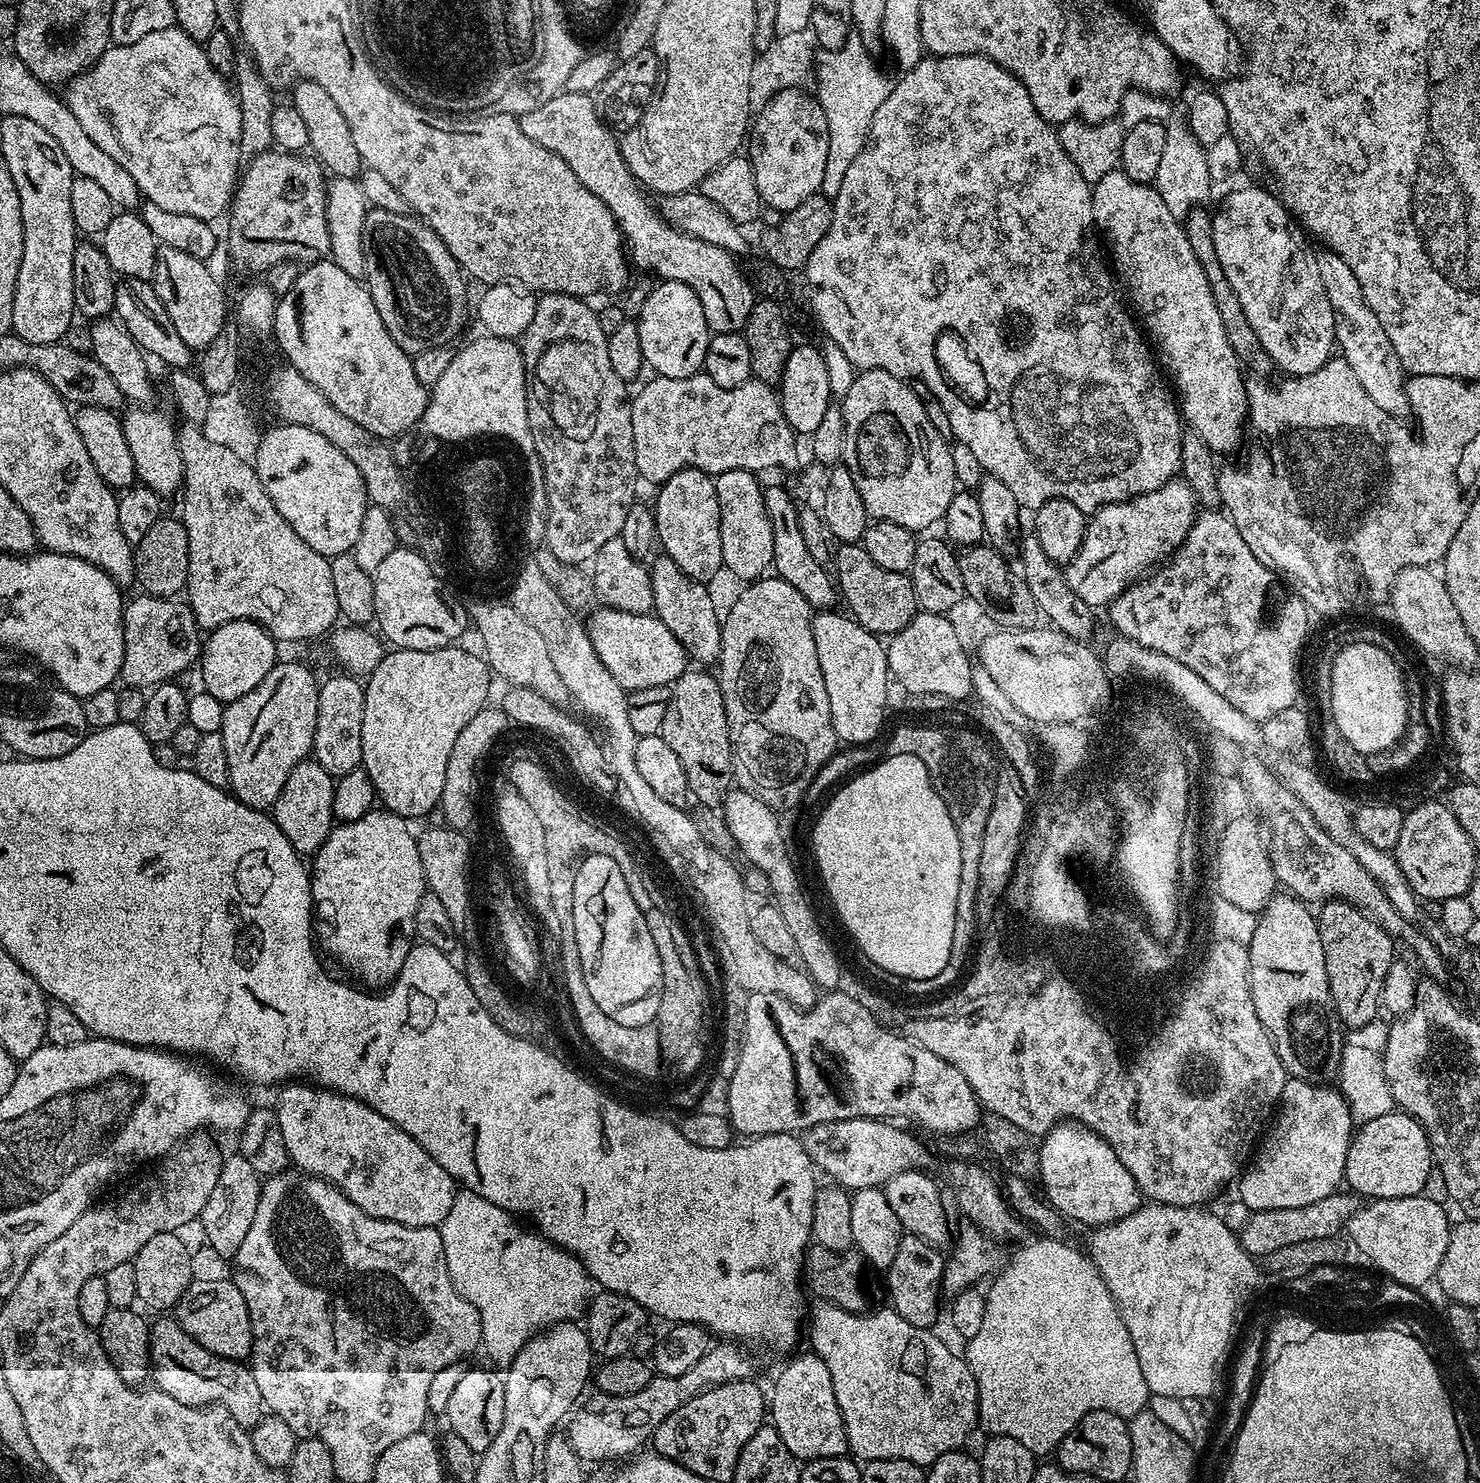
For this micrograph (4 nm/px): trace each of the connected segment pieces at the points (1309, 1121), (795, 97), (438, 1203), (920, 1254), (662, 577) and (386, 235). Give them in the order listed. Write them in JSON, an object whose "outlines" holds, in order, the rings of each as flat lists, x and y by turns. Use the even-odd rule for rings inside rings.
{"outlines":[[[1285,1079,1278,1111,1271,1124,1267,1129,1268,1137,1266,1137,1267,1132,1263,1137,1264,1149,1261,1152,1259,1149,1251,1157,1250,1163,1238,1180,1240,1200,1249,1208,1249,1213,1310,1206,1310,1202,1318,1202,1341,1187,1344,1180,1346,1154,1354,1135,1354,1125,1348,1103,1339,1090,1328,1084,1311,1084,1309,1080]],[[803,87,783,88,778,96,767,97,768,105,761,112,759,109,755,113,750,124,750,135,746,140,746,156,752,161,758,194,768,208,777,208,777,213,780,214,802,206,806,198,817,195,826,174,826,154,830,146,826,114,815,95,811,91,804,91]],[[289,1082,279,1089,274,1109,281,1127,282,1142,288,1153,289,1161,299,1171,320,1176,323,1180,341,1188,358,1206,358,1210,367,1216,379,1220,398,1222,411,1228,435,1228,450,1214,450,1206,454,1206,454,1198,458,1185,422,1146,406,1130,394,1126,390,1118,382,1118,378,1110,366,1106,353,1096,344,1096,341,1092,332,1092,329,1088,321,1088,312,1082]],[[906,1234,898,1242,898,1254,886,1269,888,1296,892,1311,906,1318,910,1326,931,1329,940,1316,940,1296,944,1282,945,1253,939,1247,928,1244,922,1237]],[[657,555,656,561,650,564,650,586,654,590,654,602,652,603,654,615,682,642,689,657,696,660,697,665,712,666,720,659,720,625,721,613,716,613,716,604,708,593,707,583,690,578,680,569,678,562,671,560,669,556]],[[369,207,362,226,362,254,366,258,362,280,374,306,378,306,386,330,390,330,390,338,394,338,394,342,409,354,451,345,451,340,464,328,464,315,470,312,470,306,468,310,465,273,454,254,446,250,446,242,442,242,442,238,438,238,438,234,415,215,390,214,390,210]]]}

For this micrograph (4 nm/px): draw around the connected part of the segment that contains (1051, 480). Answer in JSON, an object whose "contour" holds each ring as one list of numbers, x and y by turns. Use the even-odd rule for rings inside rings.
{"contour":[[928,54,920,59,914,67,907,69,903,75,904,77,900,81,895,81,892,84,886,102,882,102,882,106,878,106,878,114,874,114,872,128,868,131,868,143,858,154,858,158,854,158,850,170,846,170,846,178,842,178,842,190,838,190,838,194,834,197,830,230,822,238,822,242,818,242,818,246,814,246,814,254,810,254,810,258,804,263,802,269,802,275,808,279,808,296,812,299,812,312,816,315,821,330,825,332,824,336,846,354,856,370,881,368,894,374,899,380,924,384,928,388,928,396,937,400,946,410,946,414,950,414,953,437,975,453,975,457,978,458,987,475,998,478,1012,491,1014,498,1018,498,1021,509,1035,510,1051,500,1069,500,1074,502,1074,506,1078,506,1078,510,1082,510,1085,514,1093,514,1104,504,1122,503,1124,500,1158,490,1164,483,1177,479,1182,462,1182,442,1186,435,1177,397,1174,395,1169,381,1168,384,1164,381,1165,373,1162,371,1145,333,1138,327,1129,305,1125,303,1122,296,1122,301,1120,301,1120,296,1116,293,1117,281,1114,279,1113,269,1106,256,1106,261,1104,261,1104,256,1100,253,1100,244,1096,241,1098,229,1094,222,1091,187,1086,182,1086,178,1082,178,1082,174,1078,174,1078,166,1074,166,1074,162,1070,160,1070,154,1066,154,1066,150,1062,150,1059,131,1053,125,1047,124,1042,118,1042,114,1038,114,1026,86,1022,86,1018,77,1013,72,1008,72,1002,66,998,66,998,62,985,56,934,56]]}

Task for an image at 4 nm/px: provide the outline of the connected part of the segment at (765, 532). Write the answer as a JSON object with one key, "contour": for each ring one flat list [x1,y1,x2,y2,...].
{"contour":[[726,470,715,477,722,530,724,568,732,571,740,582,755,582,773,567,774,534,764,501,761,477,746,470]]}

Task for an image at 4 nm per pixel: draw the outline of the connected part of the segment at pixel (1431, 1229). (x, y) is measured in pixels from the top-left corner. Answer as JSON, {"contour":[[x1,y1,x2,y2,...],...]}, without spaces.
{"contour":[[1423,1194,1407,1196,1406,1198,1386,1198,1372,1200,1365,1206,1357,1207,1356,1213,1348,1220,1346,1236,1356,1243,1356,1248,1385,1276,1412,1289,1423,1289,1427,1280,1431,1281,1436,1275,1438,1266,1442,1266,1442,1254,1446,1254,1446,1246,1450,1242,1452,1228,1448,1224,1445,1205,1432,1202]]}

